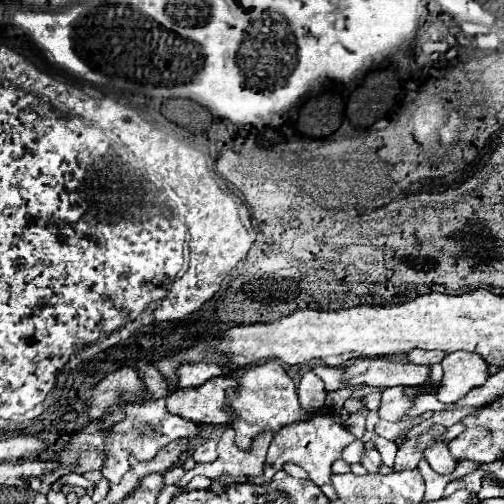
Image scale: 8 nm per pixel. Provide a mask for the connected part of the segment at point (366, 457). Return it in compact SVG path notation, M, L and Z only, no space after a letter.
M364 449L364 453L362 453L362 459L360 459L360 463L366 467L366 471L368 473L376 473L378 471L378 467L380 467L380 453L378 451L374 451L374 449Z

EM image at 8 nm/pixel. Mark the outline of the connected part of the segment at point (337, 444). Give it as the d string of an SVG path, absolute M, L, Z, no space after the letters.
M322 409L322 413L316 413L310 421L304 421L304 423L294 423L294 425L288 425L288 427L282 427L276 437L272 439L270 443L270 449L268 449L268 457L266 457L266 463L264 463L264 473L262 477L252 477L250 481L252 483L258 483L258 485L266 485L272 481L274 473L282 469L284 463L296 463L300 465L308 475L310 479L322 487L326 483L330 483L330 465L340 459L340 453L346 445L350 445L354 441L354 437L342 427L342 425L336 425L332 421L332 413Z

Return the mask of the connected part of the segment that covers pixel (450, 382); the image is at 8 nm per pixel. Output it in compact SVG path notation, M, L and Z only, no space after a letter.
M456 351L450 353L444 361L444 379L438 387L438 401L442 403L454 403L462 399L470 389L482 387L490 375L490 365L474 353Z

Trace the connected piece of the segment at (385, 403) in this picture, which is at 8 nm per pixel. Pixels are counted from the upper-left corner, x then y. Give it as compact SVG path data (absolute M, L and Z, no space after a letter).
M392 387L382 391L382 401L378 407L378 417L384 419L400 419L410 407L414 399L404 395L404 387Z

